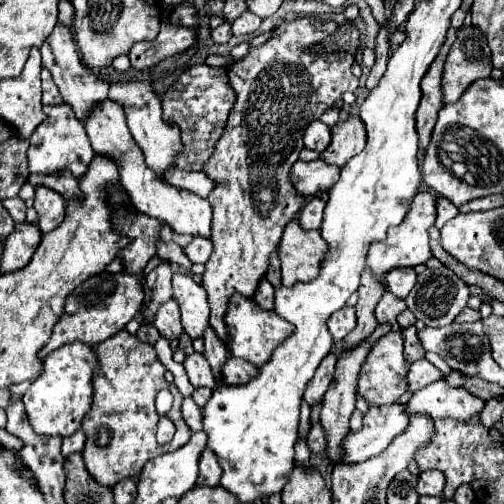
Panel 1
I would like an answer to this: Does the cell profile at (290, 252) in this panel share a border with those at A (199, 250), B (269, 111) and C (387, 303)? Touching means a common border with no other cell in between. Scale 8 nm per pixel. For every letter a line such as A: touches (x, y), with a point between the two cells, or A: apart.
A: apart
B: touches (283, 231)
C: apart

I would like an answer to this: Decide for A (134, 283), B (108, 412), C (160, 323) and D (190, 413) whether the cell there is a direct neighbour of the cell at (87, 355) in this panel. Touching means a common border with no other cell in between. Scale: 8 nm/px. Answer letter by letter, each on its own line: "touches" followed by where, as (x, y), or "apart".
A: touches (69, 343)
B: touches (92, 387)
C: apart
D: apart

